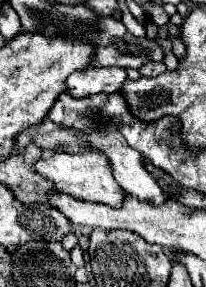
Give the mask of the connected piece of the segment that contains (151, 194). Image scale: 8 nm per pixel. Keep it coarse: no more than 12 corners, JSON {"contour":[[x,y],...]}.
{"contour":[[117,129],[85,133],[113,165],[117,183],[139,201],[167,195]]}

